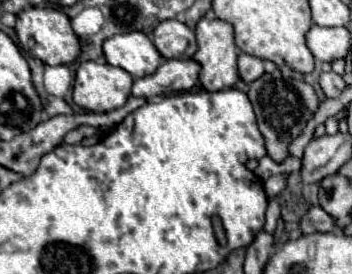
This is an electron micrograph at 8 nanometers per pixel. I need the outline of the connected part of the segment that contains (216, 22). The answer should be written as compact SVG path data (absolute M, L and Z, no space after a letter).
M201 18L197 22L195 34L199 44L195 60L201 64L201 86L209 92L235 86L235 82L239 80L239 48L233 40L233 26L219 18Z

